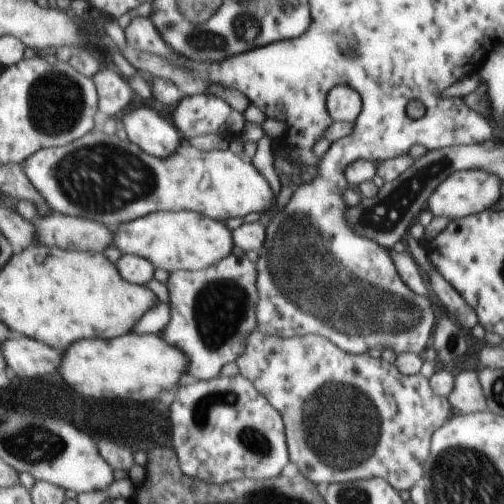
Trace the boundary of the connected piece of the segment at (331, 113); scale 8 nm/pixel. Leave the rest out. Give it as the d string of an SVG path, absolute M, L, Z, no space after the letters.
M335 86L326 95L326 110L331 121L353 123L361 109L361 99L347 86Z

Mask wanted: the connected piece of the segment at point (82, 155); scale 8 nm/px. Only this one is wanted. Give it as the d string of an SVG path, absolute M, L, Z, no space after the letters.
M103 132L96 134L87 134L86 137L80 137L74 142L64 146L52 147L51 149L40 149L33 156L28 157L21 164L22 172L30 181L32 188L40 195L40 198L45 202L46 206L54 212L62 213L71 217L80 217L90 219L98 224L106 227L107 231L113 231L118 225L126 224L128 221L135 221L137 218L145 217L147 214L155 211L194 211L198 214L205 214L208 218L215 218L219 221L226 221L229 218L243 218L247 214L263 212L274 203L275 194L271 191L267 180L256 171L255 166L245 157L235 155L233 151L226 150L211 150L211 151L195 151L187 140L182 140L175 156L169 156L165 159L159 159L147 155L145 151L141 151L137 146L134 146L127 139L121 140L117 135L106 135Z

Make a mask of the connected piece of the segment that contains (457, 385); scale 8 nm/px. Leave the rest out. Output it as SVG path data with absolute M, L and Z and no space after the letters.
M459 372L453 378L451 393L446 397L454 414L479 413L486 410L476 372Z

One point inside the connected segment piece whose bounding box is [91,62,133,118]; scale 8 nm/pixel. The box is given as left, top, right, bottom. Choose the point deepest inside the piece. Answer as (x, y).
(114, 94)

